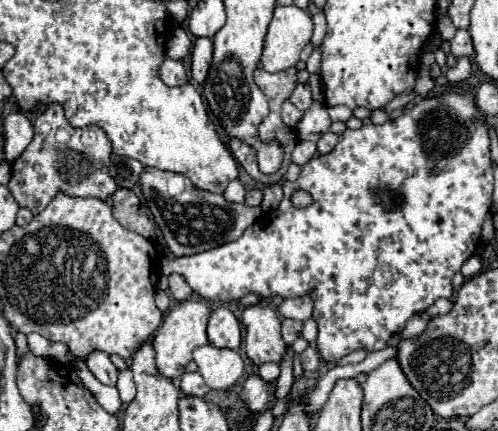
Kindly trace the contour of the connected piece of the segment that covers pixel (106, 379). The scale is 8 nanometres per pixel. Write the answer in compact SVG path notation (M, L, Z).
M92 352L88 356L88 368L92 370L92 374L102 382L102 384L108 384L108 386L116 386L116 376L118 376L118 370L116 366L110 362L108 354L104 352Z

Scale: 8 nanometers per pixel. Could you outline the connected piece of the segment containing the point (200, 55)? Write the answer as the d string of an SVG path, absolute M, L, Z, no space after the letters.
M198 38L194 42L194 50L192 50L192 78L202 84L208 68L210 68L210 60L212 60L212 40L210 38Z

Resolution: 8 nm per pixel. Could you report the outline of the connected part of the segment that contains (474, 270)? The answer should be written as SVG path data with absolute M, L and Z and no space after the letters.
M472 255L462 266L461 273L465 278L477 275L482 270L482 256Z

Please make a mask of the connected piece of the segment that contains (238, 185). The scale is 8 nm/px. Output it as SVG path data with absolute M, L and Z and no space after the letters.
M232 180L224 192L226 200L230 202L244 202L246 200L246 186L240 180Z

